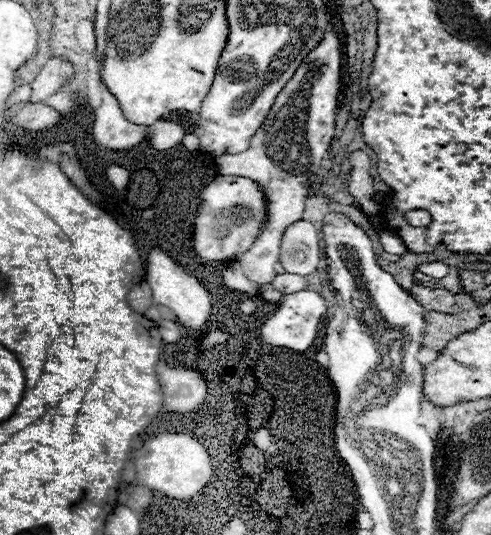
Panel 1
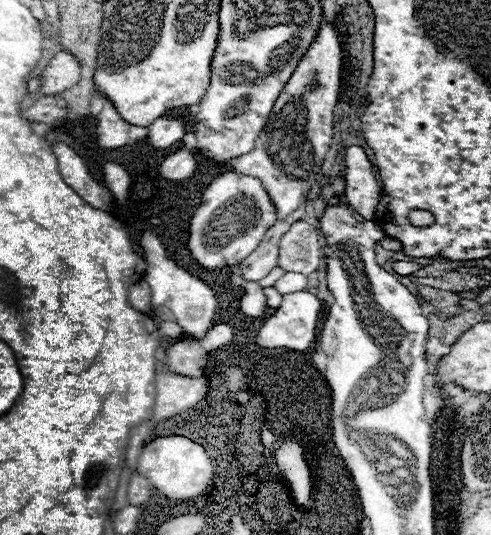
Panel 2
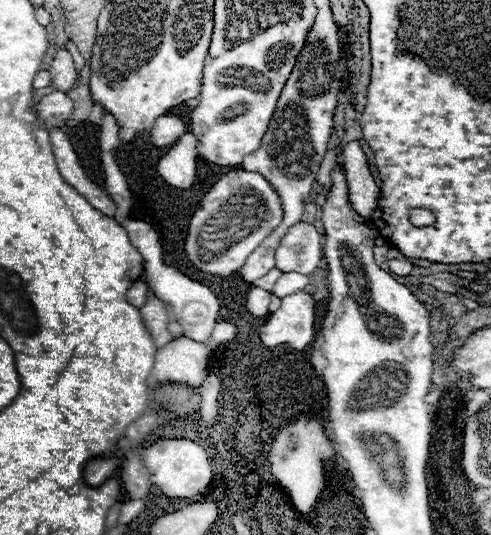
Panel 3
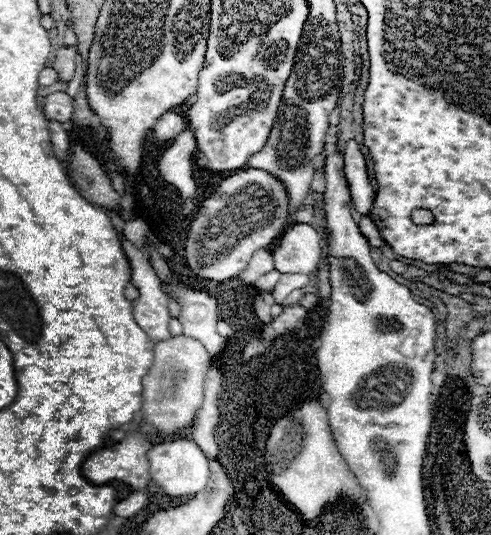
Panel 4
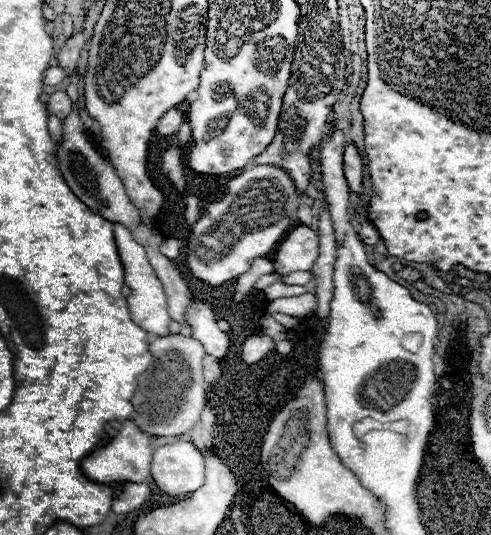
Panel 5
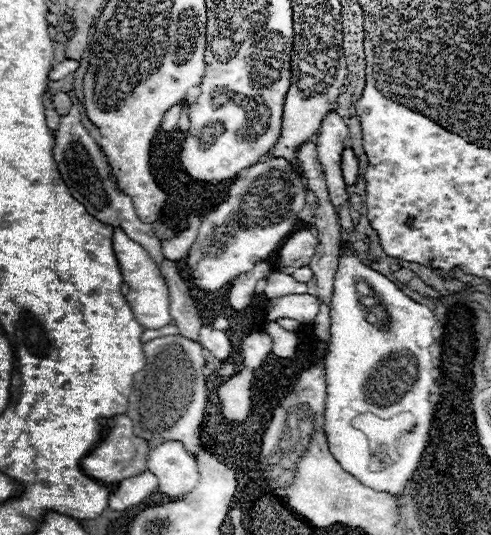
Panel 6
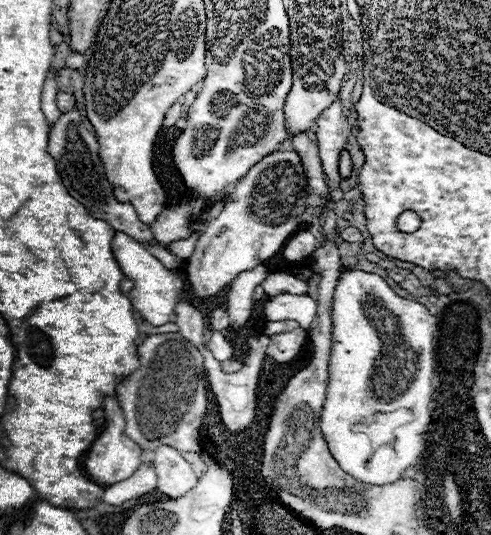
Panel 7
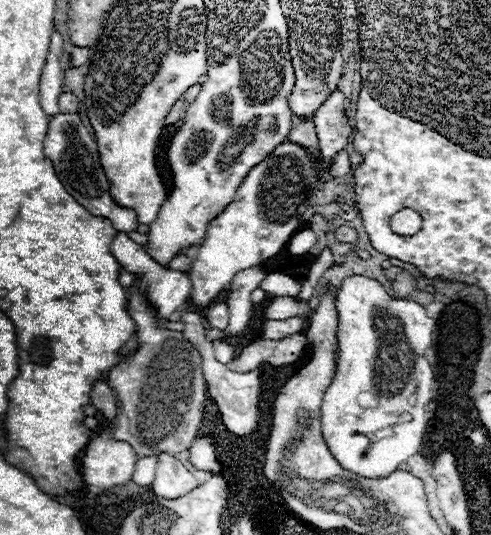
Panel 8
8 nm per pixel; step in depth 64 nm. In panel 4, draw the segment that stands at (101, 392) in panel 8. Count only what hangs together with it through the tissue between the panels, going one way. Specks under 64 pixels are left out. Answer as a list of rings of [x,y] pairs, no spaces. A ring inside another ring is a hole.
[[[144,434],[126,436],[124,442],[86,458],[82,464],[82,474],[88,482],[94,484],[122,480],[132,490],[146,490],[150,484],[146,452],[150,448],[152,444],[144,438]]]

